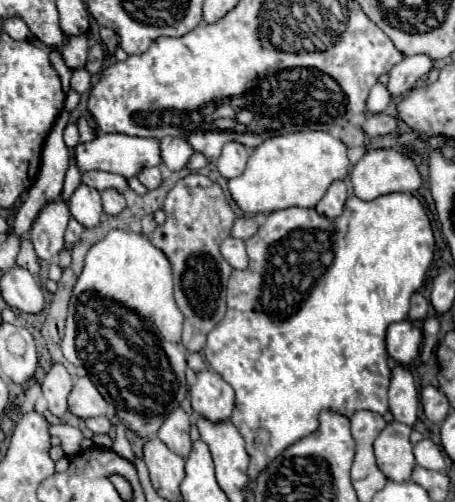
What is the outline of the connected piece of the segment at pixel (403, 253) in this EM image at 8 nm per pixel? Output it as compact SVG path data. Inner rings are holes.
M388 193L388 195L380 195L380 197L372 199L372 201L362 201L362 199L358 199L356 195L350 195L350 197L346 199L346 205L344 205L342 215L336 217L336 219L320 217L314 209L302 209L302 207L288 207L288 209L274 211L274 213L266 215L264 223L258 227L258 231L246 241L246 253L248 253L248 257L250 257L250 265L248 265L248 269L244 269L244 271L234 271L234 273L230 275L230 283L228 283L228 311L226 311L224 321L222 321L212 333L208 333L208 341L206 341L206 347L204 347L204 357L206 357L208 365L210 365L210 369L212 369L214 373L218 373L218 375L236 391L235 406L231 421L244 438L246 450L250 457L250 479L252 479L252 485L254 485L254 479L258 477L260 469L264 469L264 465L268 465L272 459L276 459L288 445L296 443L298 439L302 439L302 437L306 437L306 435L310 435L310 433L314 433L314 431L318 429L318 413L320 413L322 409L330 409L330 411L342 413L342 415L346 415L346 417L350 417L350 415L352 415L354 411L358 411L358 409L370 409L370 411L380 413L380 415L384 415L384 411L388 411L388 397L386 397L386 391L388 391L388 385L390 385L390 369L388 369L388 353L386 353L386 343L384 343L386 329L388 329L390 323L396 323L396 321L402 321L402 319L408 317L410 297L412 297L412 293L416 293L416 291L424 285L426 271L428 271L428 267L430 267L430 263L432 263L432 259L434 259L434 233L432 233L430 219L428 219L428 215L426 215L424 205L422 205L422 203L418 201L418 197L414 197L412 193Z

